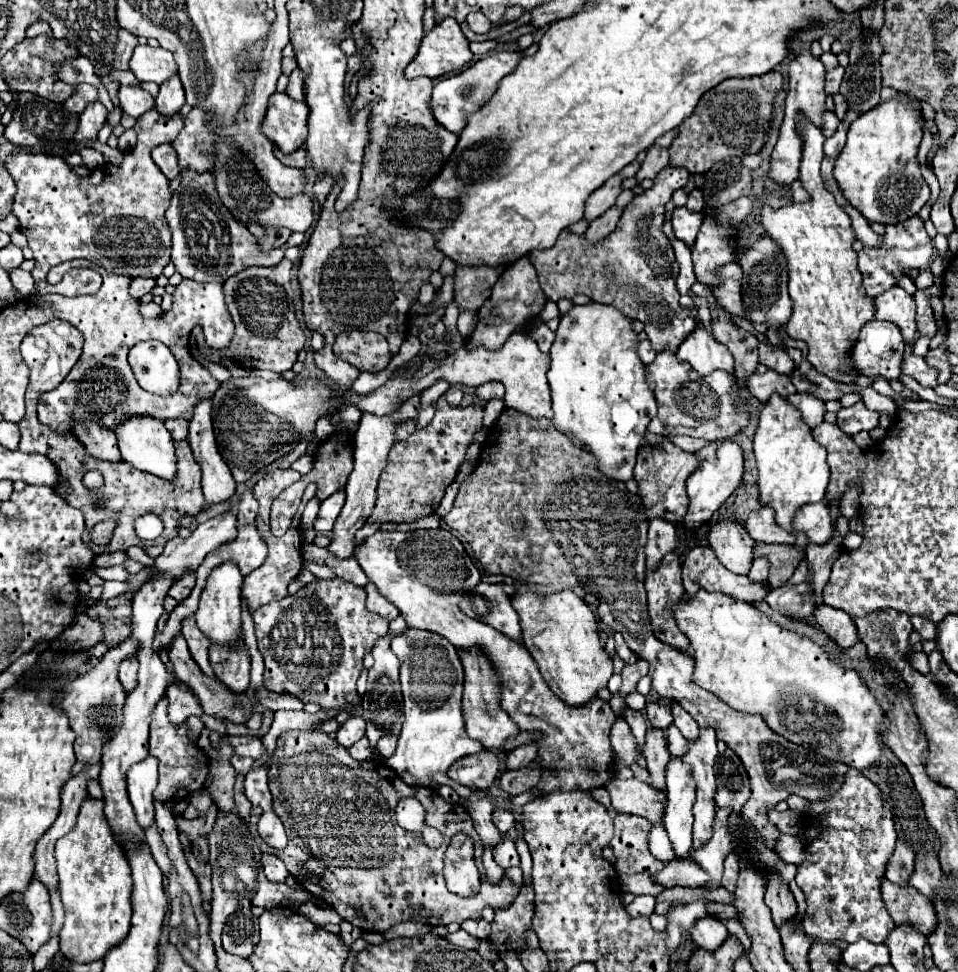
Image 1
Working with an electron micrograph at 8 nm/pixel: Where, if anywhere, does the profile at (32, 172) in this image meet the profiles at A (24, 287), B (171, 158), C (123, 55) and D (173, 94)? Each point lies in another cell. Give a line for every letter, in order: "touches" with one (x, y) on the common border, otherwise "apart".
A: touches (34, 282)
B: touches (155, 163)
C: apart
D: touches (165, 116)

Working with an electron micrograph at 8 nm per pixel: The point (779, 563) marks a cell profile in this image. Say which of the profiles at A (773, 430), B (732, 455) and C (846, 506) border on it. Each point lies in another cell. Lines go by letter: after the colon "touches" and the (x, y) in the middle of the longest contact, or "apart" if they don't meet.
A: touches (797, 550)
B: apart
C: apart

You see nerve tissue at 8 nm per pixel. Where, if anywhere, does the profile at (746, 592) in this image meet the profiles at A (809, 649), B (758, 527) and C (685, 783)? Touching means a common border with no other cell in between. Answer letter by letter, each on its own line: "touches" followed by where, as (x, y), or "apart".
A: touches (722, 593)
B: apart
C: apart

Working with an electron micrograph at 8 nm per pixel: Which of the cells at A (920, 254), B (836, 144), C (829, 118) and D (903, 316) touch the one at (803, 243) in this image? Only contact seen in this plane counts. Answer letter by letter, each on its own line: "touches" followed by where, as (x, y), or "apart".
A: touches (861, 277)
B: touches (822, 147)
C: touches (822, 133)
D: touches (874, 307)

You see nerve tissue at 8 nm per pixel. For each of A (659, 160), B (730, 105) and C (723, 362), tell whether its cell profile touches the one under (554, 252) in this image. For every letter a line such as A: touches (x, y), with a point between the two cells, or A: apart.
A: touches (659, 171)
B: touches (684, 167)
C: touches (684, 340)

